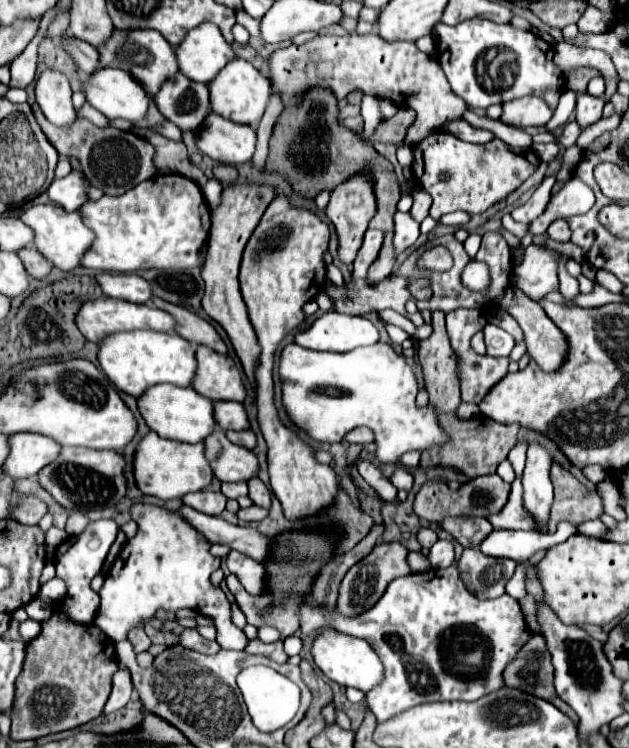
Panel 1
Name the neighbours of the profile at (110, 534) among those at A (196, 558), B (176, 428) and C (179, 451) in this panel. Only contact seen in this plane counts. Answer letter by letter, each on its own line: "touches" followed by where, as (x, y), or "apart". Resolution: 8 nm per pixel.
A: touches (98, 607)
B: apart
C: apart

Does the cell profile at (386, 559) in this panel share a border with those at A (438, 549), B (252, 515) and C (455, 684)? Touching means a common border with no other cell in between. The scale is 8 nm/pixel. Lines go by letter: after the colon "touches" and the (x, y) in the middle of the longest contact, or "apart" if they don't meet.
A: apart
B: apart
C: touches (375, 603)

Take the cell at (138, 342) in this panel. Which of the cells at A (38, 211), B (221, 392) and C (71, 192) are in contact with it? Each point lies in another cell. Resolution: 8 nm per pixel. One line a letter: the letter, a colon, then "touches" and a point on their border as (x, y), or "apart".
A: apart
B: touches (196, 364)
C: apart

